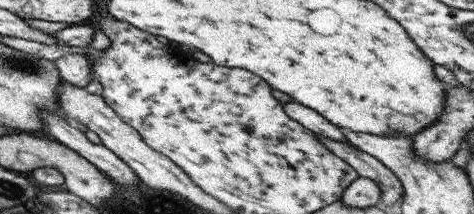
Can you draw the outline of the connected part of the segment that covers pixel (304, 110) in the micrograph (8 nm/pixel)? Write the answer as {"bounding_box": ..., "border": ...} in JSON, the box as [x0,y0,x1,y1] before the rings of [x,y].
{"bounding_box":[281,101,350,142],"border":[[[295,101],[281,103],[284,113],[298,122],[301,126],[308,128],[312,133],[319,134],[325,138],[336,140],[337,142],[350,142],[346,139],[345,132],[338,126],[331,124],[323,118],[317,111],[311,110]]]}

